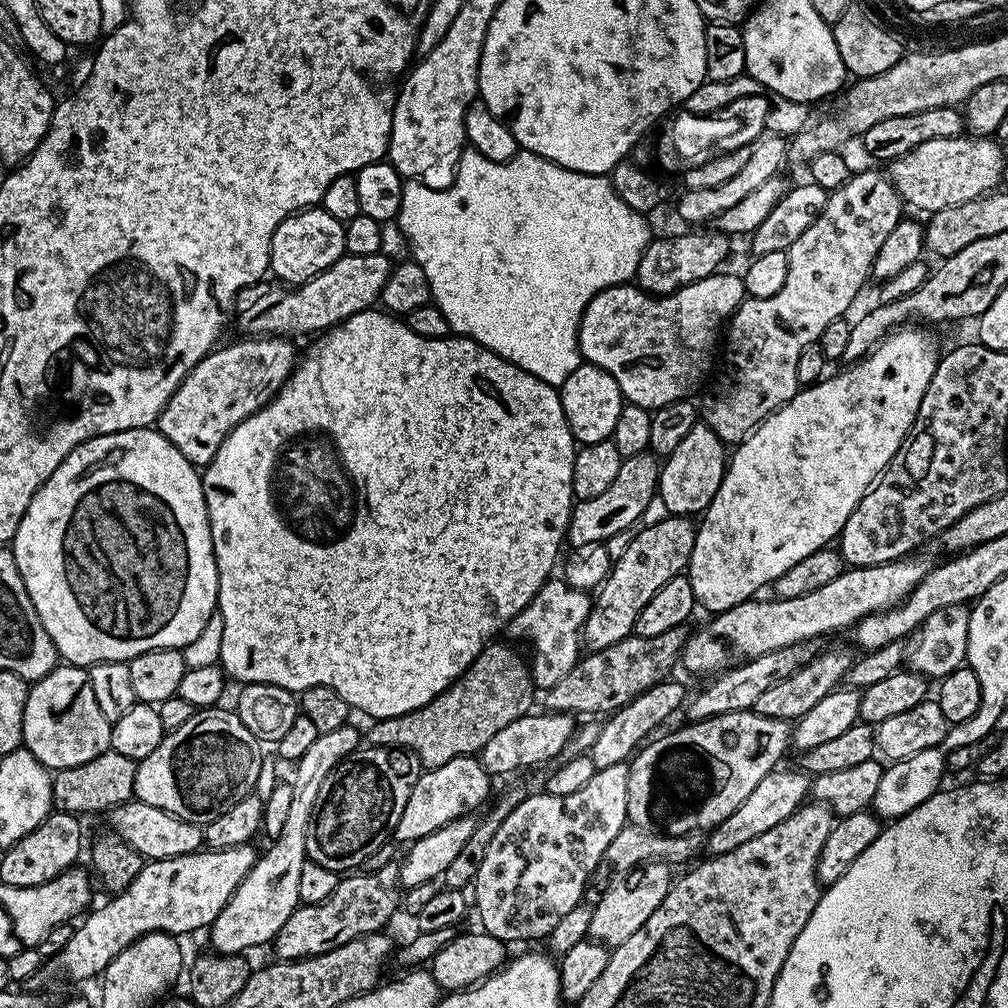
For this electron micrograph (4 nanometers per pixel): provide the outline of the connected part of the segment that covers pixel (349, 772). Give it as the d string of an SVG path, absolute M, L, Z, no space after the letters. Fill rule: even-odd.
M364 746L353 752L350 760L326 774L306 830L308 859L341 874L359 869L374 850L393 839L398 818L402 818L406 802L410 802L410 790L414 790L422 771L419 758L402 748Z

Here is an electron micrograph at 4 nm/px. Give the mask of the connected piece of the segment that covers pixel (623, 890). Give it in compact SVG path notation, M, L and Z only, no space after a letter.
M642 864L633 872L625 872L600 896L600 901L592 908L592 917L588 927L588 936L599 940L601 944L615 946L626 942L630 934L642 930L646 918L658 910L658 906L666 898L668 889L674 883L673 869L667 864Z

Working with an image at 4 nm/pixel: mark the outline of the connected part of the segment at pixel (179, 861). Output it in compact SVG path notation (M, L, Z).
M239 844L233 848L191 852L169 860L147 861L127 889L108 898L110 900L106 901L101 908L93 907L73 927L70 942L66 942L64 949L47 962L41 963L40 969L26 982L27 991L33 994L39 993L40 987L50 983L56 975L65 976L68 980L92 980L95 976L96 979L103 977L106 966L110 966L110 962L114 962L114 958L118 958L118 954L122 954L126 946L130 946L135 940L151 932L166 932L180 938L183 937L183 932L196 932L199 928L207 929L216 921L218 914L234 894L234 890L238 890L242 878L246 878L248 871L255 866L258 852L254 849L252 844Z

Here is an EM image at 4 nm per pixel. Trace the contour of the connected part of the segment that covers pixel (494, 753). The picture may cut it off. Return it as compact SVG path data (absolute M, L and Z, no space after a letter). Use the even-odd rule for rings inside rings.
M531 712L515 719L486 742L480 761L489 775L508 774L518 768L542 764L563 753L576 729L576 720L567 712Z

